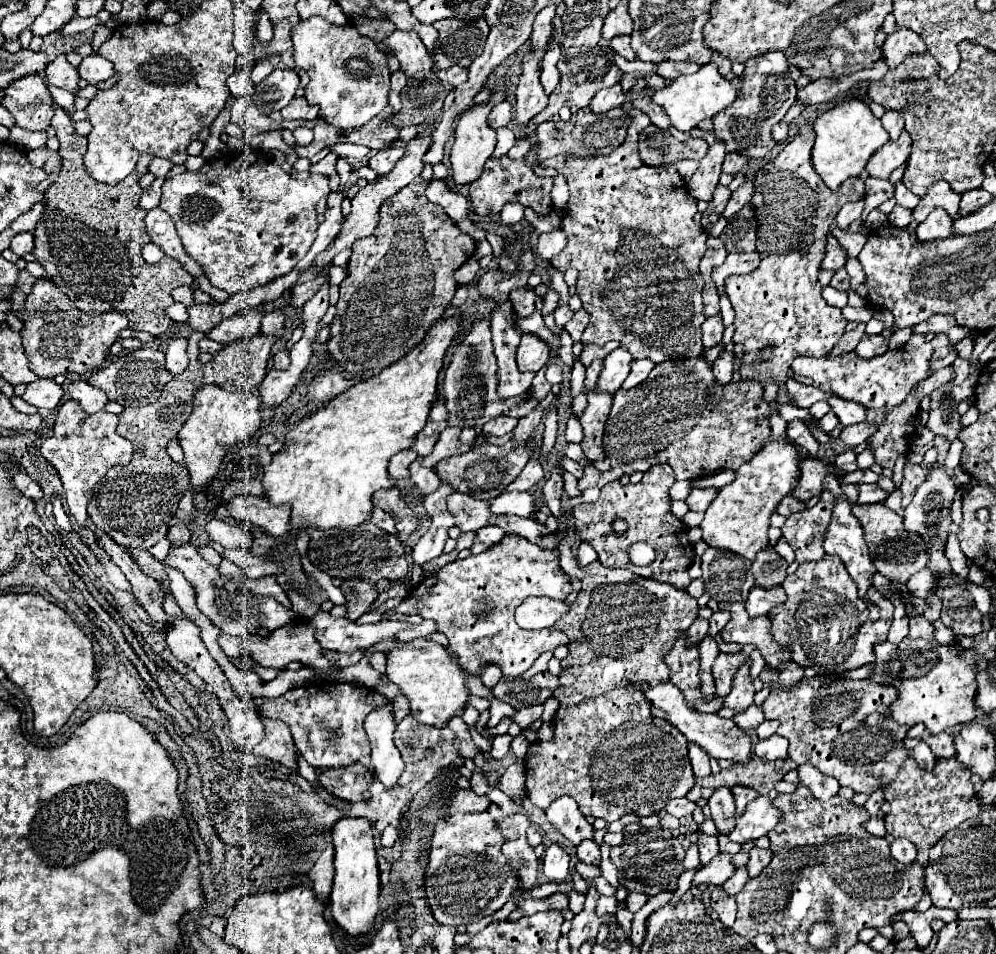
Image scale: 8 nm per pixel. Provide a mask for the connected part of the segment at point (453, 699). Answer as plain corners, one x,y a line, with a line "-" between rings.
421,638
407,644
389,640
387,648
391,650
387,658
387,678
395,682
409,698
411,714
419,722
431,724
435,728
445,728
453,716
459,716
467,708
471,692
465,684
463,670
451,658
445,646

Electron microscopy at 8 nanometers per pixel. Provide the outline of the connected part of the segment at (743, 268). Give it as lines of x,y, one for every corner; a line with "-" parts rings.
733,252
733,254
727,256
723,266
713,268
711,278
721,288
727,276
731,276
731,274
749,274
749,272
759,268
759,262
761,262
759,252

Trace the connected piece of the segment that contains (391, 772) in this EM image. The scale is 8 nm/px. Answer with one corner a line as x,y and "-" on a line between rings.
389,704
387,708
379,708
379,712
371,712
371,716
367,716
365,728
373,748
371,768
385,788
395,788
399,776
403,774
405,762
401,758
401,752
393,744
393,704

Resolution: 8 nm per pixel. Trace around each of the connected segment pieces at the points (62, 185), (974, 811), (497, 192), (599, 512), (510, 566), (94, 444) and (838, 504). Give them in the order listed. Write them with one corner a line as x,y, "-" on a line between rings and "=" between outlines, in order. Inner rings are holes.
57,106
53,128
61,142
59,154
63,164
57,182
45,192
45,212
33,230
33,254
37,262
81,312
89,316
121,312
129,318
131,330
145,330
153,336
163,334
171,324
165,316
165,310
173,304
171,290
177,286
193,286
195,280
177,260
161,260
161,268
153,268
141,256
143,246
151,240
145,232
147,210
139,208
139,198
143,194
139,178
147,174
147,164
153,156
143,156
139,166
119,184
101,184
83,164
87,136
79,136
75,132
75,122
=
907,758
899,776
895,778
895,784
891,784
891,788
887,788
885,798
891,804
891,812
885,816
885,826
887,832
893,838
907,838
917,846
917,862
921,866
925,866
929,862
929,848
935,846
949,830
953,830
955,826
959,826
961,822
973,818
979,814
979,798
973,790
971,784
971,770
967,766
963,766
959,760
939,760
939,764
935,766
933,772
920,769
913,758
=
507,156
489,158
483,176
479,176
479,180
475,180
475,184
469,186
471,210
477,216
489,216
489,214
499,214
503,204
507,202
521,202
523,206
533,208
539,216
549,216
553,212
551,186
553,178
539,178
533,172
531,164
527,164
525,160
511,160
=
655,464
645,472
641,482
625,484
625,486
621,482
611,482
611,484
603,486
601,498
597,502
579,504
573,508
575,526
581,534
581,538
593,544
595,552
599,554
599,562
603,562
605,566
611,566
611,568
627,568
643,578
653,578
657,582
667,582
675,588
687,590
687,586
691,584
687,568
691,566
695,554
687,540
687,526
679,518
675,518
669,510
667,490
673,482
675,482
675,474
673,474
671,466
-
617,518
623,518
629,524
629,530
623,536
615,536
611,530
611,524
-
637,540
647,542
657,552
655,562
649,564
647,568
631,568
629,566
627,550
=
509,534
505,536
495,548
469,556
465,560
455,560
447,566
443,566
437,574
423,578
421,584
417,584
411,594
393,610
387,610
385,614
419,614
421,618
429,618
435,622
435,630
443,632
449,638
449,650
459,658
459,664
465,672
479,676
481,670
489,664
495,664
501,668
503,676
521,676
527,672
533,662
547,650
555,650
561,644
567,644
569,638
556,627
541,630
524,630
515,622
515,608
529,596
547,596
555,600
565,600
571,594
571,582
569,576
559,566
559,552
557,550
543,550
537,544
531,544
529,540
=
67,400
59,406
53,436
47,438
41,446
41,454
47,462
55,466
55,470
61,476
69,512
79,522
79,526
85,526
89,520
87,514
87,502
91,500
93,486
99,482
103,472
107,472
111,466
129,464
133,456
133,444
117,434
117,416
109,414
105,410
99,410
95,414
83,412
79,402
=
827,476
825,480
825,486
823,490
829,490
833,492
835,496
835,508
833,508
833,516
831,516
831,524
829,524
829,530
827,530
827,538
825,538
825,552
827,554
835,554
841,558
841,562
845,564
847,572
851,574
851,578
855,580
857,588
859,588
859,596
869,604
869,616
871,620
879,620
879,606
869,602
867,598
867,590
873,586
871,582
871,576
877,572
871,556
869,556
869,548
867,548
867,542
863,538
863,528
861,528
861,522
851,514
851,504
847,500
843,500
843,490
839,486
839,480
833,478
833,476

